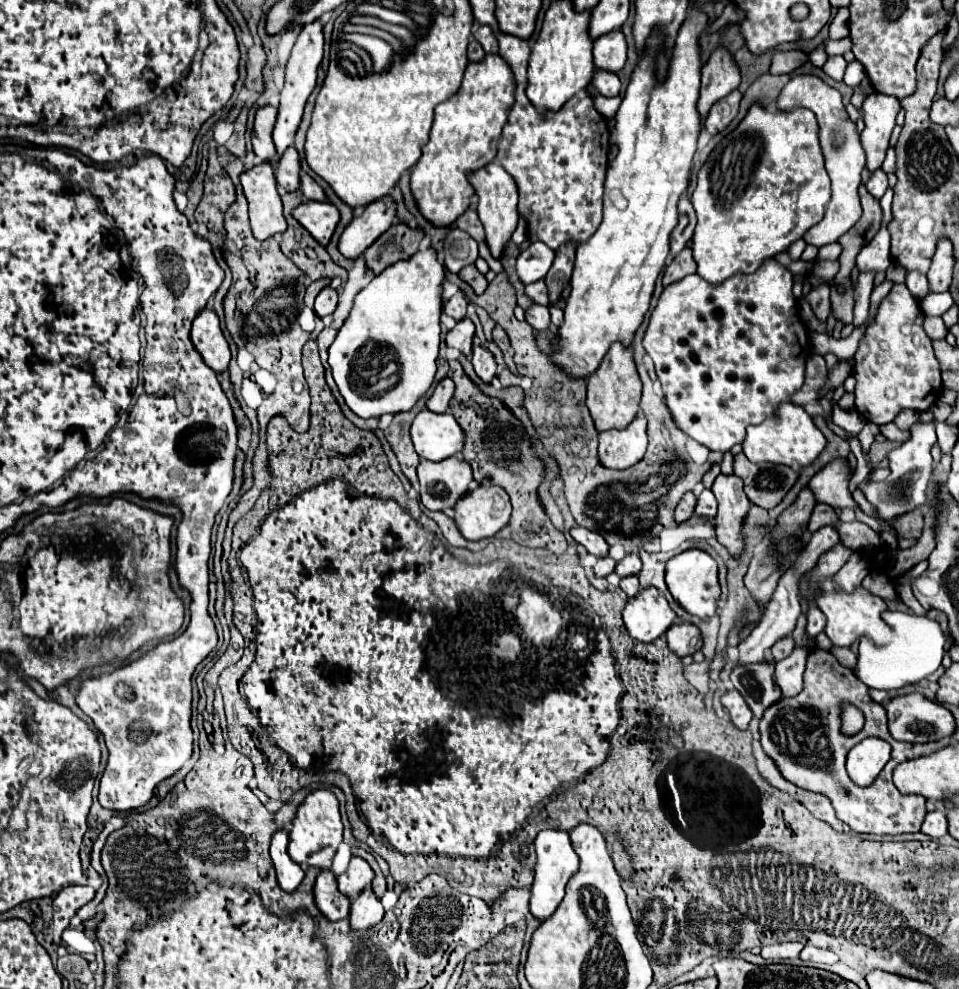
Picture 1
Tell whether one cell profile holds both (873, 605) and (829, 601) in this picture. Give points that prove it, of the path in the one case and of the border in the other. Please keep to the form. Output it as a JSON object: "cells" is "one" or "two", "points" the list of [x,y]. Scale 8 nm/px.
{"cells":"one","points":[[852,613]]}

